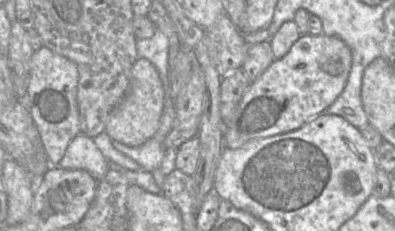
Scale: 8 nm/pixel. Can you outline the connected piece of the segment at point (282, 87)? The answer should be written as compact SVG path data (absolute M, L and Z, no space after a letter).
M310 34L301 35L299 39L293 44L289 52L283 58L279 60L275 59L272 62L272 64L262 73L262 75L256 81L250 84L249 88L244 93L240 103L238 104L234 112L234 116L230 122L230 125L226 126L226 128L224 129L224 136L223 136L224 148L236 149L236 148L240 148L241 146L252 140L262 139L297 130L311 119L321 115L329 106L331 106L334 103L334 101L342 93L351 69L351 61L352 61L351 50L349 46L339 37L327 36L325 34L321 34L317 36Z

